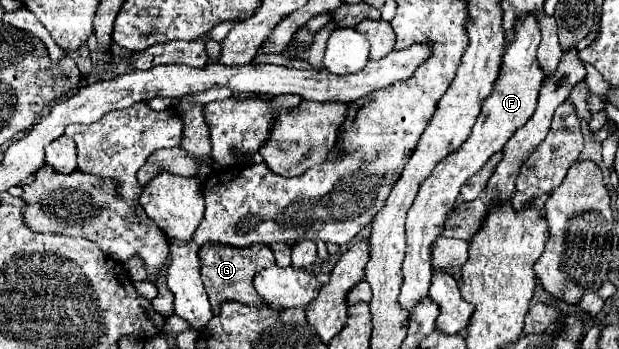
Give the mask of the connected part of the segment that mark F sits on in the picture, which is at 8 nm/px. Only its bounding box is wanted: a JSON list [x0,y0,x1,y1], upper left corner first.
[399,16,543,314]

